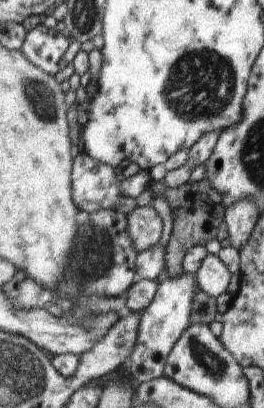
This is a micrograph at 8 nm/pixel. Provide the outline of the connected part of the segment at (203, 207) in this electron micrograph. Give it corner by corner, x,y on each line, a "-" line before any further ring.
206,179
199,182
188,182
177,188
165,188
162,193
173,213
173,230
169,243
165,247
165,271
168,278
179,278
185,273
183,257
194,246
205,246
217,236
218,226
223,222
225,209
219,193
216,192

